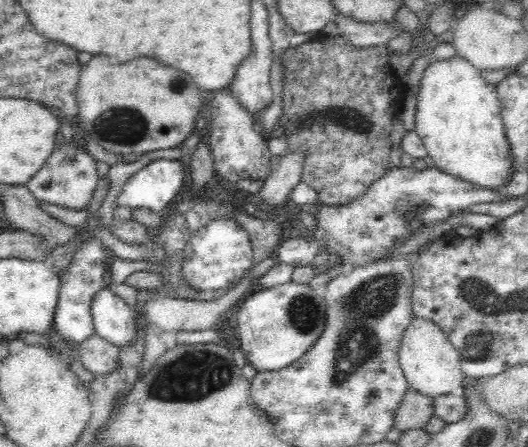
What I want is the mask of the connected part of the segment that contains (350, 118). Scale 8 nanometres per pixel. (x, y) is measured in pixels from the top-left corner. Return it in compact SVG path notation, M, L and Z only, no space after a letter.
M340 34L326 41L307 41L279 54L283 61L282 112L277 128L283 127L287 154L302 154L304 169L300 182L317 192L319 203L338 206L350 204L390 170L390 138L393 120L402 109L405 86L387 63L387 45L359 48Z

